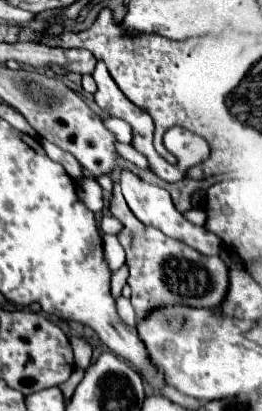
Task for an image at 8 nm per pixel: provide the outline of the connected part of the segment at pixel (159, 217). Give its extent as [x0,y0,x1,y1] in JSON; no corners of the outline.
[121,171,223,255]

